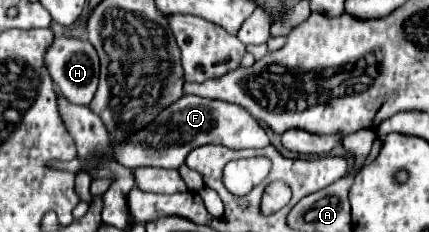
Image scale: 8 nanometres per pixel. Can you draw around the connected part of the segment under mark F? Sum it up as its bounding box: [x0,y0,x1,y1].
[114,96,270,168]

